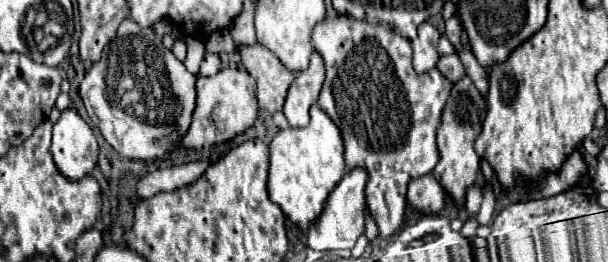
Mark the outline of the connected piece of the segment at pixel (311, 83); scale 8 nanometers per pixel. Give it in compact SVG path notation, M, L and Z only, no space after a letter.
M314 52L310 58L310 66L302 70L288 88L288 96L282 112L288 118L290 126L300 128L308 124L310 120L308 110L318 100L322 82L324 82L324 60L318 52Z

